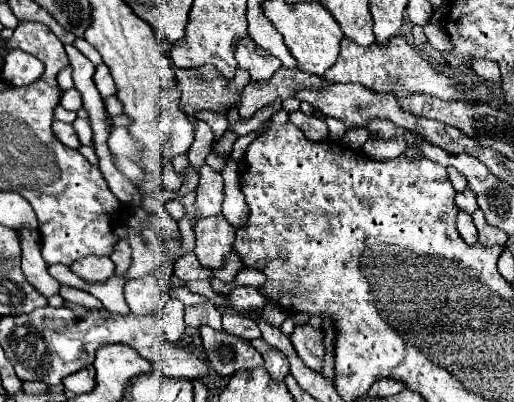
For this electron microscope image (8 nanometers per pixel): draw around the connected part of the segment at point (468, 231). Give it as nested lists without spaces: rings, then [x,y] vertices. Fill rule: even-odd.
[[[461,212],[461,214],[457,216],[457,230],[459,230],[461,238],[463,238],[467,244],[475,244],[475,242],[477,242],[477,228],[475,228],[475,224],[473,224],[471,214]]]

